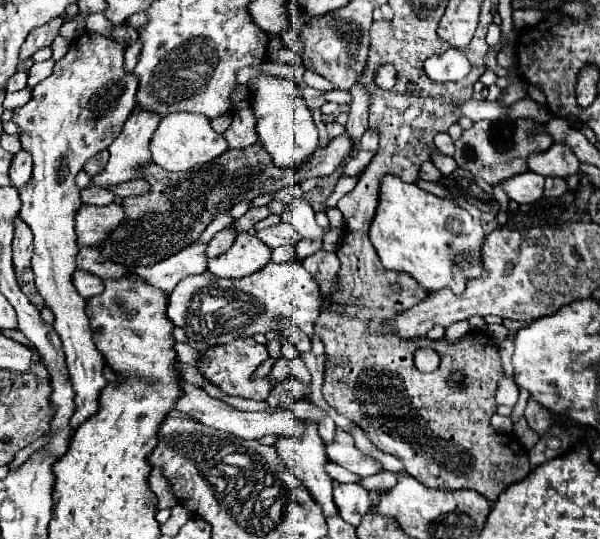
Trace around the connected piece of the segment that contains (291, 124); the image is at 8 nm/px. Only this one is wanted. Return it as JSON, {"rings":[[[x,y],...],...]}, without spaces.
{"rings":[[[257,75],[249,81],[249,87],[253,91],[251,107],[257,117],[257,135],[277,167],[301,167],[309,163],[319,149],[319,133],[313,123],[311,111],[305,105],[305,99],[301,97],[295,81],[263,81],[263,77],[267,75]]]}

